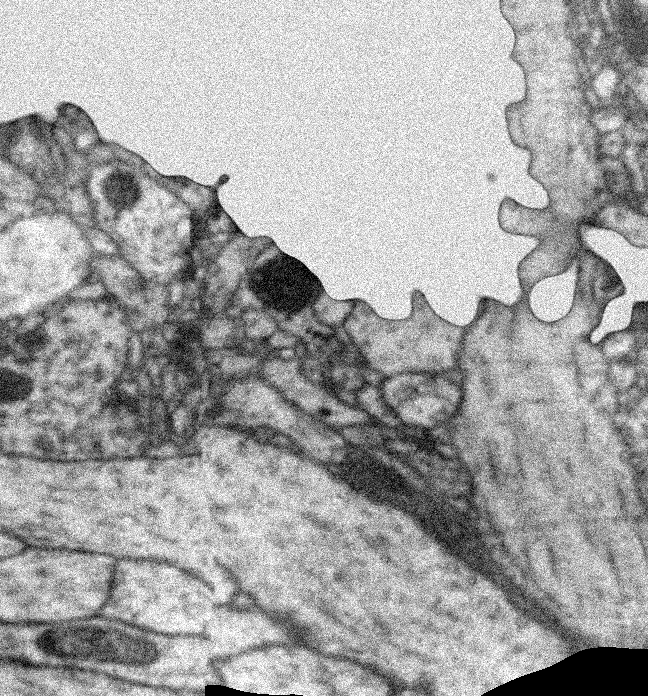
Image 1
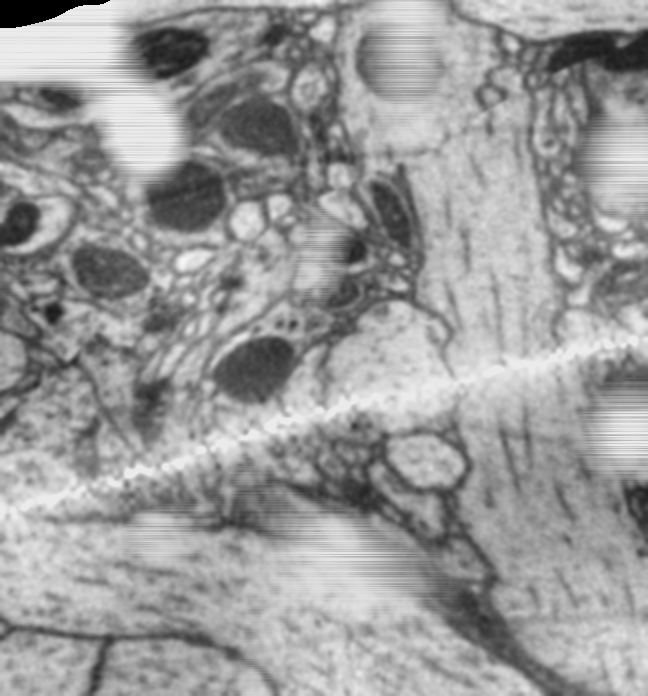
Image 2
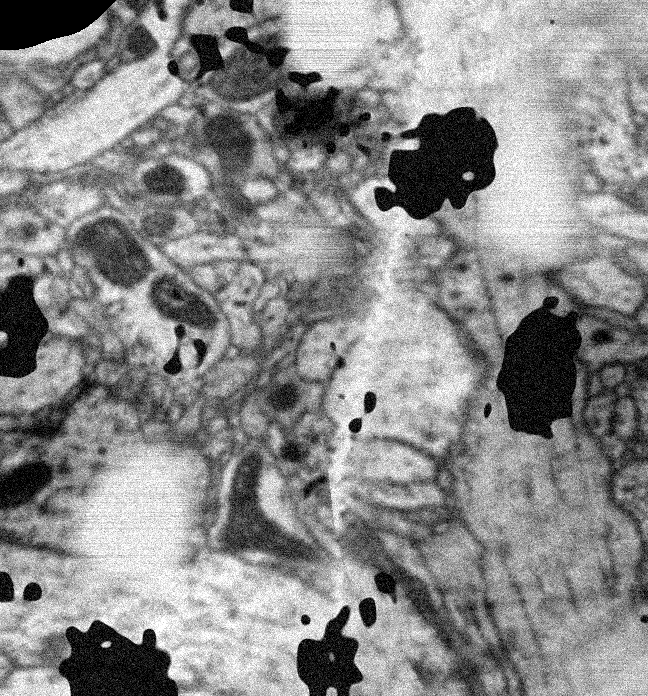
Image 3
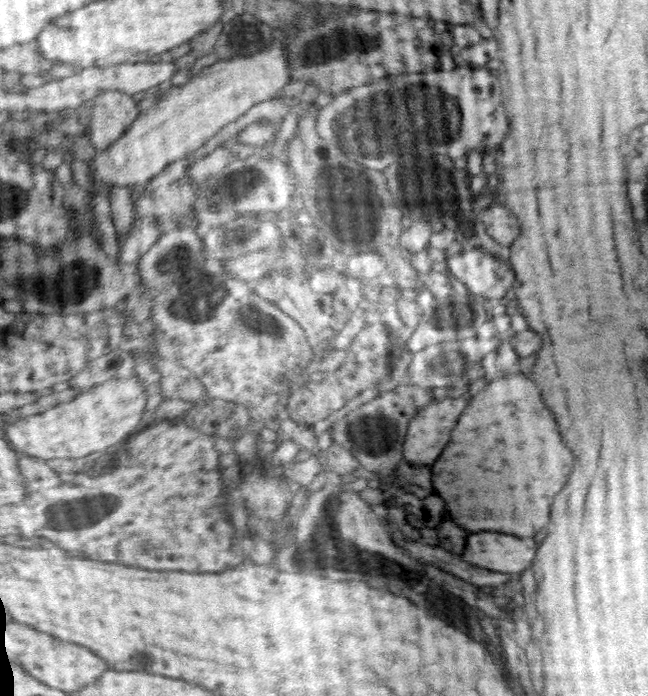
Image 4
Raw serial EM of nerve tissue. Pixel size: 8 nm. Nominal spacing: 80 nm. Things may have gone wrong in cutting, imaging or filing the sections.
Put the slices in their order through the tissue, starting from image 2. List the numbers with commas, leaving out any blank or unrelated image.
2, 1, 4, 3

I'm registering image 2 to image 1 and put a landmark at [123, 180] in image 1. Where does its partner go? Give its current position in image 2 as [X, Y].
[53, 302]

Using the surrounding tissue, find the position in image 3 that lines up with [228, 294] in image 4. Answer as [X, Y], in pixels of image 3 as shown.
[153, 274]

